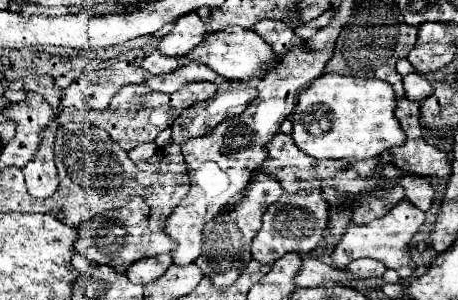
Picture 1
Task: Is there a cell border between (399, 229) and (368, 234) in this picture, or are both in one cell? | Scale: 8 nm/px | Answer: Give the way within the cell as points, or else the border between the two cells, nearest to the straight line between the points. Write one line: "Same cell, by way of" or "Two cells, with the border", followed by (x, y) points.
Same cell, by way of (384, 230)

